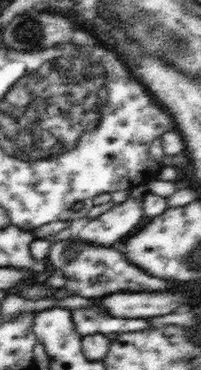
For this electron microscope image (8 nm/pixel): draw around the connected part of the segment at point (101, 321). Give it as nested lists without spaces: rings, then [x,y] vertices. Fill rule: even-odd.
[[[82,307],[72,310],[72,321],[82,335],[94,333],[126,333],[126,331],[142,331],[146,327],[154,327],[144,319],[120,319],[106,315],[98,307]]]

